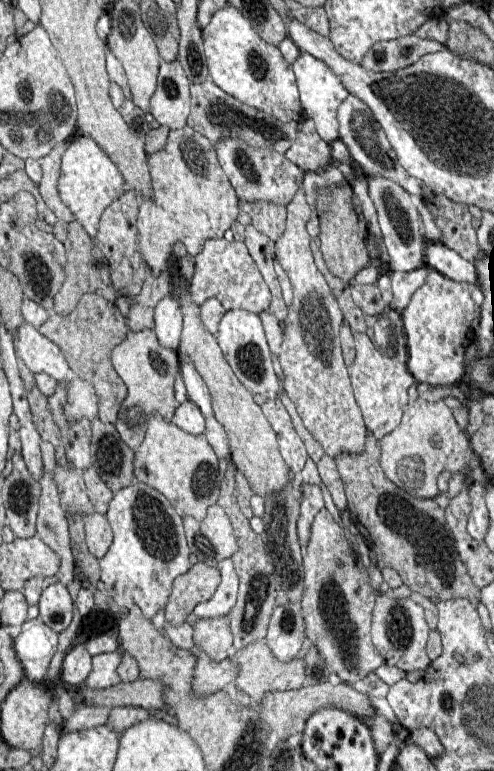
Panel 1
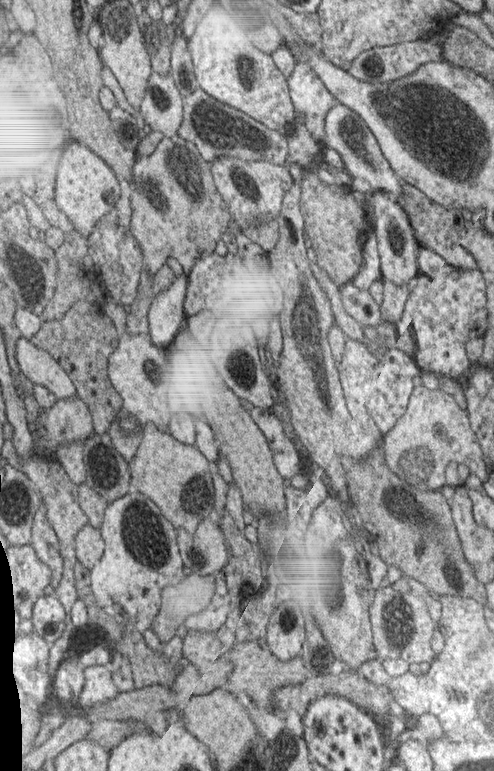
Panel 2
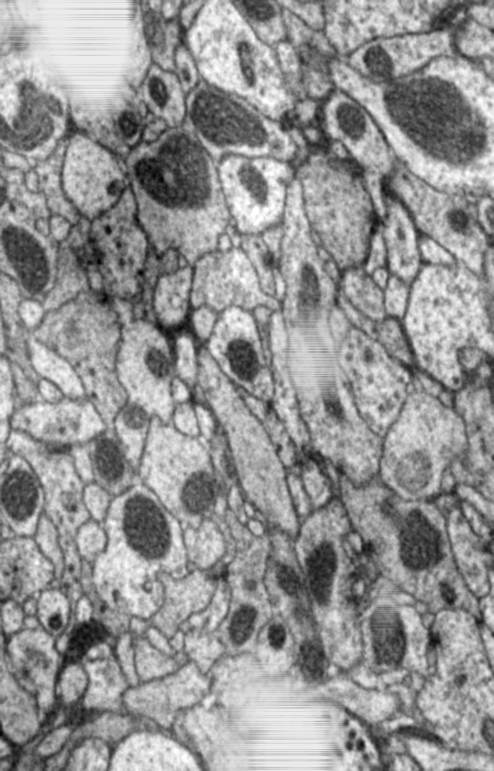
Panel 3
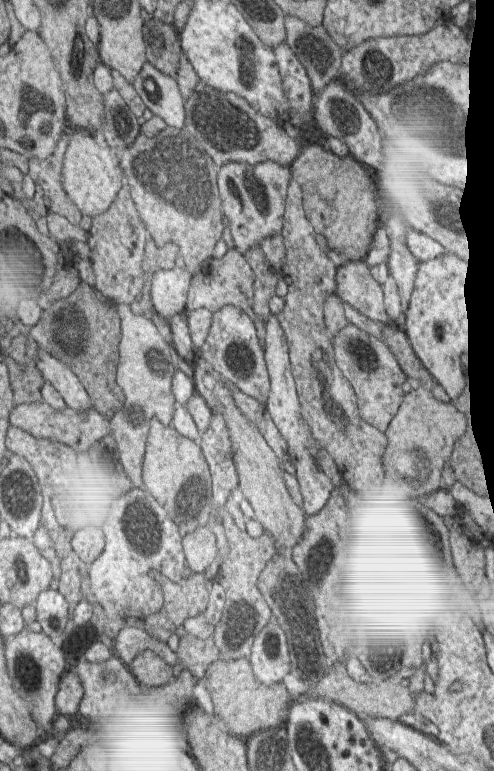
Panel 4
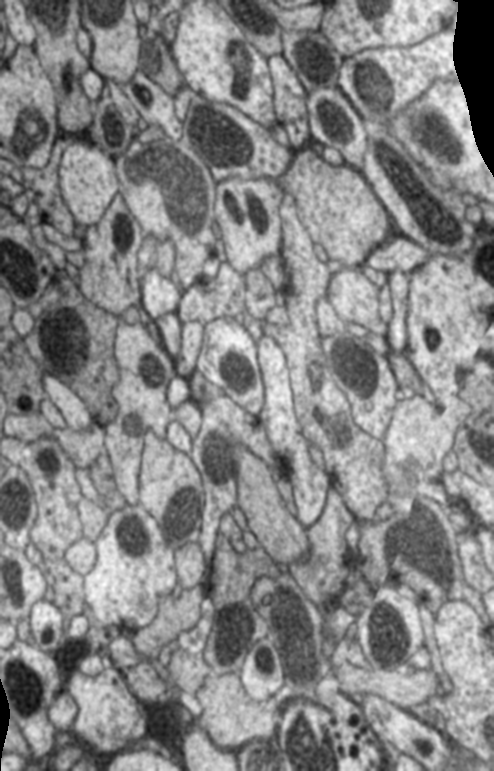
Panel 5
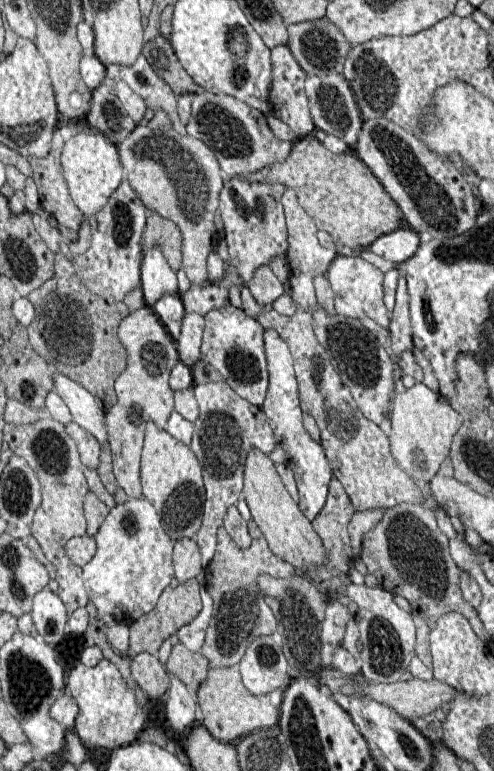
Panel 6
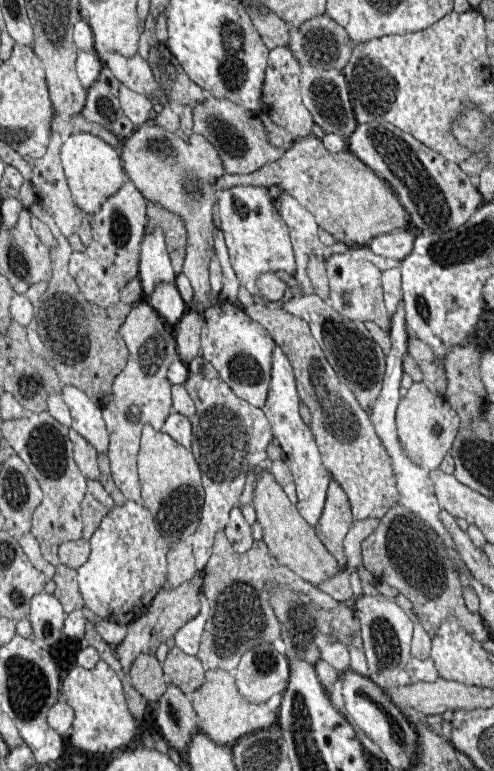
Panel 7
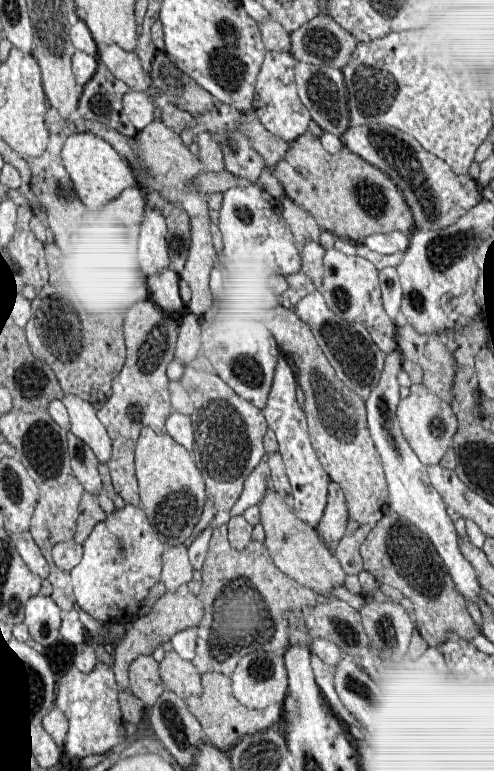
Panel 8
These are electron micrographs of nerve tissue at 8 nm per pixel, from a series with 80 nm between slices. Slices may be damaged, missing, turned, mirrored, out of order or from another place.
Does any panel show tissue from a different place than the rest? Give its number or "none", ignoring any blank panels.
none

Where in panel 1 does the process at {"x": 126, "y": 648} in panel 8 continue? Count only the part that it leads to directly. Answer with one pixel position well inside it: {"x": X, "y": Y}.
{"x": 199, "y": 583}

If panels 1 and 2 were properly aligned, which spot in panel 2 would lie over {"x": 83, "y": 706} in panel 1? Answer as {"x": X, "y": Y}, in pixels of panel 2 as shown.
{"x": 77, "y": 714}

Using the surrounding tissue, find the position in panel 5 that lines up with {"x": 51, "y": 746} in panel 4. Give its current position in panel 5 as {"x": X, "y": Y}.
{"x": 47, "y": 756}

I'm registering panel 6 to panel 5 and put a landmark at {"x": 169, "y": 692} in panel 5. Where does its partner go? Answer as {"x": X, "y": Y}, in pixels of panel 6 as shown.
{"x": 173, "y": 682}

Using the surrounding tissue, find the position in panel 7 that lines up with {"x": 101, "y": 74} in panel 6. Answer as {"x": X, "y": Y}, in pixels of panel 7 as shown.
{"x": 101, "y": 74}

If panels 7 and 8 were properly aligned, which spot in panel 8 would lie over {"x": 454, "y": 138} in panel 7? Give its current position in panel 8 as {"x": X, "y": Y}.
{"x": 454, "y": 138}

